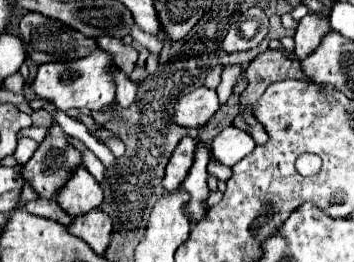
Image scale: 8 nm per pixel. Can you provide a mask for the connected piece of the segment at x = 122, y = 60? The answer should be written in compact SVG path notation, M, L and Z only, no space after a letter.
M98 37L94 39L100 49L106 49L106 51L114 51L114 57L116 57L116 65L126 73L130 75L130 71L134 71L134 65L138 61L138 51L132 47L132 45L124 45L120 39L114 39L114 37Z

